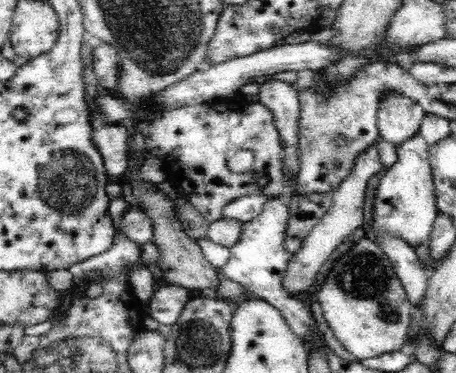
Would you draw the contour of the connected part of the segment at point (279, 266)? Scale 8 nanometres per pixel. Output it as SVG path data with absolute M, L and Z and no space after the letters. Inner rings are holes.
M270 199L259 216L243 226L238 242L229 250L231 258L225 266L218 268L221 275L248 287L247 294L256 294L258 298L275 306L286 320L286 325L303 343L314 344L320 336L312 311L302 301L288 294L282 286L282 275L290 262L291 255L284 247L286 228L288 228L289 209L285 199Z

